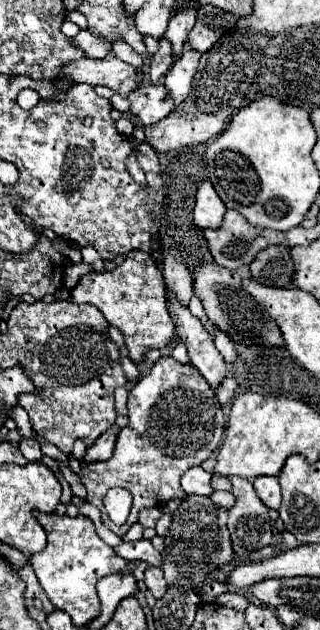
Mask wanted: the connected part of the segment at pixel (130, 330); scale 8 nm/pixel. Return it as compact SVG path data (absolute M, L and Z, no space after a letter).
M130 251L114 271L88 273L80 277L70 293L74 303L90 303L102 311L106 321L122 331L128 357L134 363L146 359L150 349L164 349L174 335L174 323L166 307L166 281L146 251Z

